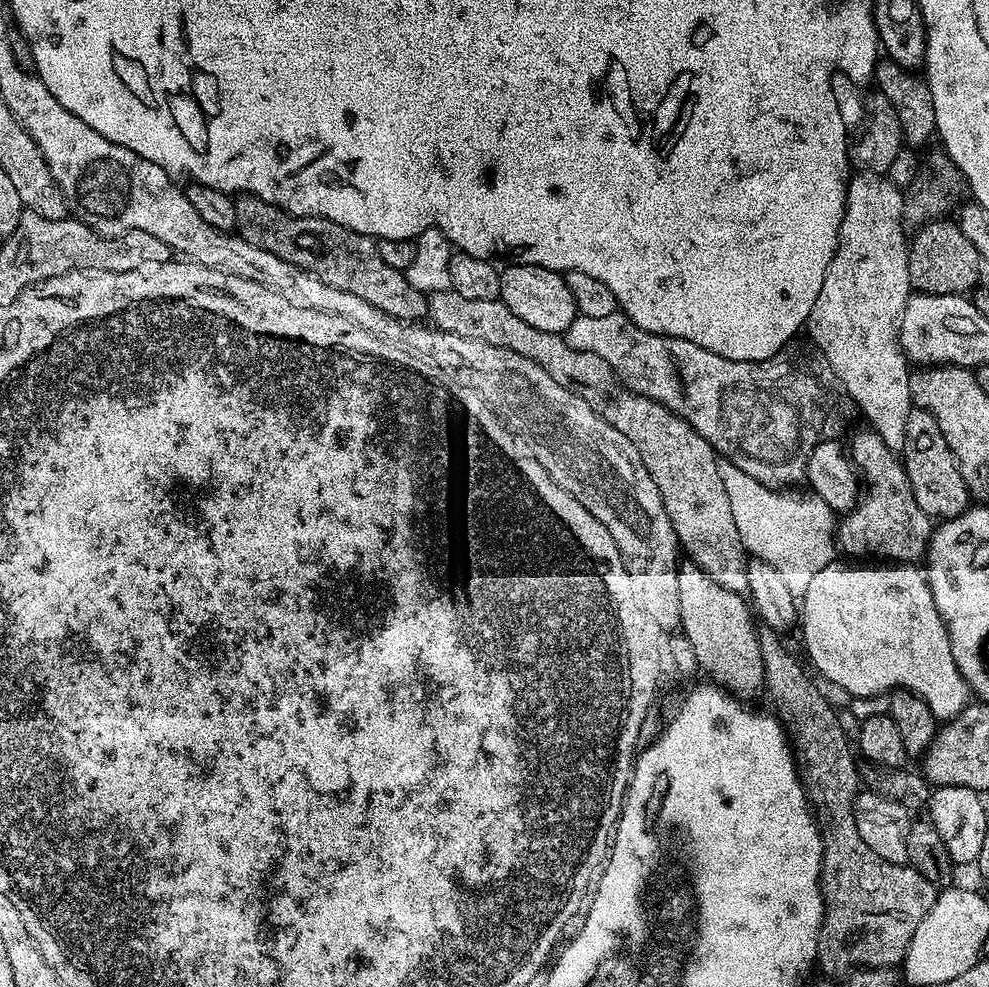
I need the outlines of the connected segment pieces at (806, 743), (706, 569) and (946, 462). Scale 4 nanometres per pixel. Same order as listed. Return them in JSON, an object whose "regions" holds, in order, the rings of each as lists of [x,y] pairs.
{"regions":[[[[761,627],[759,634],[760,645],[762,646],[762,662],[764,663],[764,682],[767,691],[772,691],[773,698],[780,703],[781,710],[786,715],[792,716],[792,728],[790,724],[790,732],[794,737],[795,751],[798,753],[798,768],[802,773],[804,790],[808,794],[810,807],[824,837],[824,857],[820,863],[820,890],[824,894],[824,921],[820,924],[820,937],[818,938],[818,946],[816,947],[816,964],[819,965],[824,960],[848,960],[852,964],[856,963],[857,960],[860,963],[857,965],[871,966],[876,960],[881,960],[884,966],[893,966],[892,964],[899,965],[903,961],[904,952],[908,949],[910,938],[914,936],[914,930],[918,930],[918,922],[922,922],[922,918],[926,918],[926,914],[934,906],[938,895],[937,885],[933,884],[931,880],[927,880],[917,868],[913,868],[907,863],[895,864],[894,862],[886,862],[882,858],[878,858],[878,854],[874,854],[874,850],[870,850],[870,846],[866,846],[866,842],[862,842],[862,834],[858,834],[858,826],[852,813],[852,805],[856,803],[857,795],[862,788],[862,776],[858,771],[858,764],[856,768],[857,757],[854,755],[853,745],[852,748],[848,745],[848,736],[844,733],[844,724],[840,721],[839,714],[832,709],[831,702],[820,693],[819,686],[814,681],[808,680],[803,666],[800,665],[799,658],[770,629]]],[[[449,290],[431,293],[427,302],[427,319],[435,327],[450,334],[474,338],[478,342],[490,342],[490,346],[498,346],[502,350],[514,350],[514,354],[522,354],[522,358],[538,362],[538,366],[542,366],[542,370],[546,370],[558,386],[566,386],[582,398],[590,410],[610,422],[614,430],[626,434],[626,438],[634,442],[634,450],[638,450],[642,466],[650,470],[650,478],[654,478],[654,486],[658,486],[662,494],[662,506],[666,506],[677,541],[687,555],[688,552],[692,555],[689,556],[691,563],[697,564],[706,575],[714,578],[718,586],[731,592],[748,592],[749,557],[730,510],[729,495],[722,484],[720,460],[710,442],[706,442],[706,438],[702,438],[690,422],[666,406],[632,392],[617,380],[612,368],[602,362],[598,354],[571,349],[563,335],[529,326],[518,318],[518,314],[510,314],[510,306],[498,298],[467,300],[462,298],[462,294]]],[[[913,407],[912,412],[906,418],[902,463],[910,478],[914,498],[928,516],[943,522],[953,520],[954,517],[961,516],[962,513],[968,511],[970,507],[968,487],[958,470],[958,462],[950,446],[946,446],[946,438],[942,438],[942,430],[938,427],[938,422],[934,422],[934,414]]]]}

